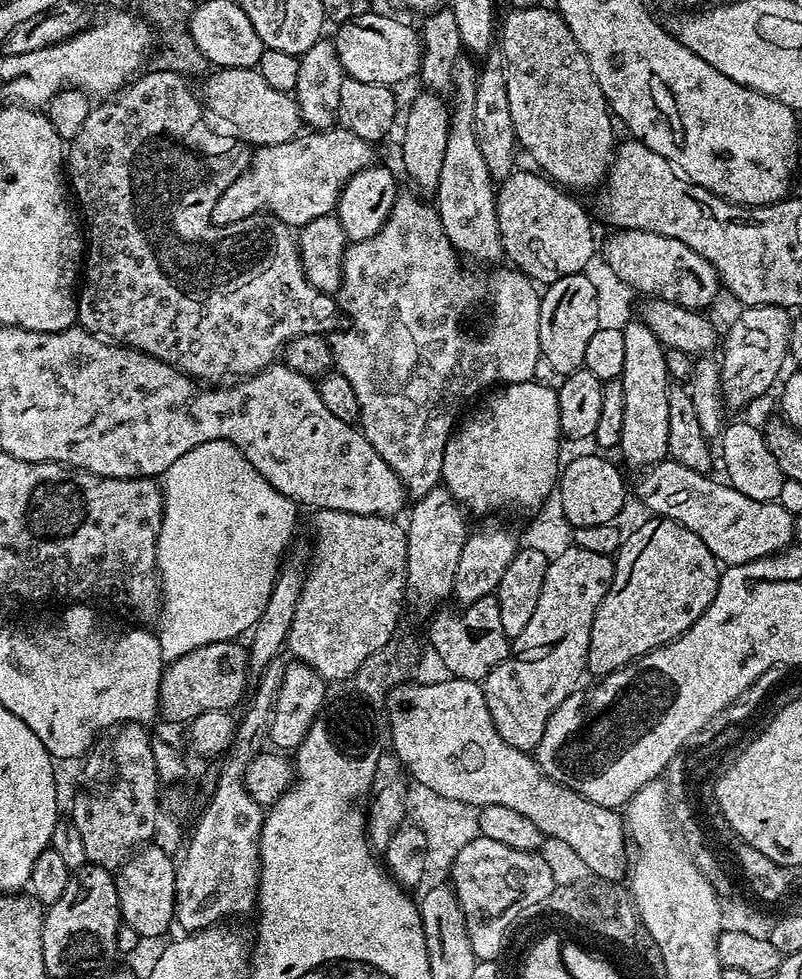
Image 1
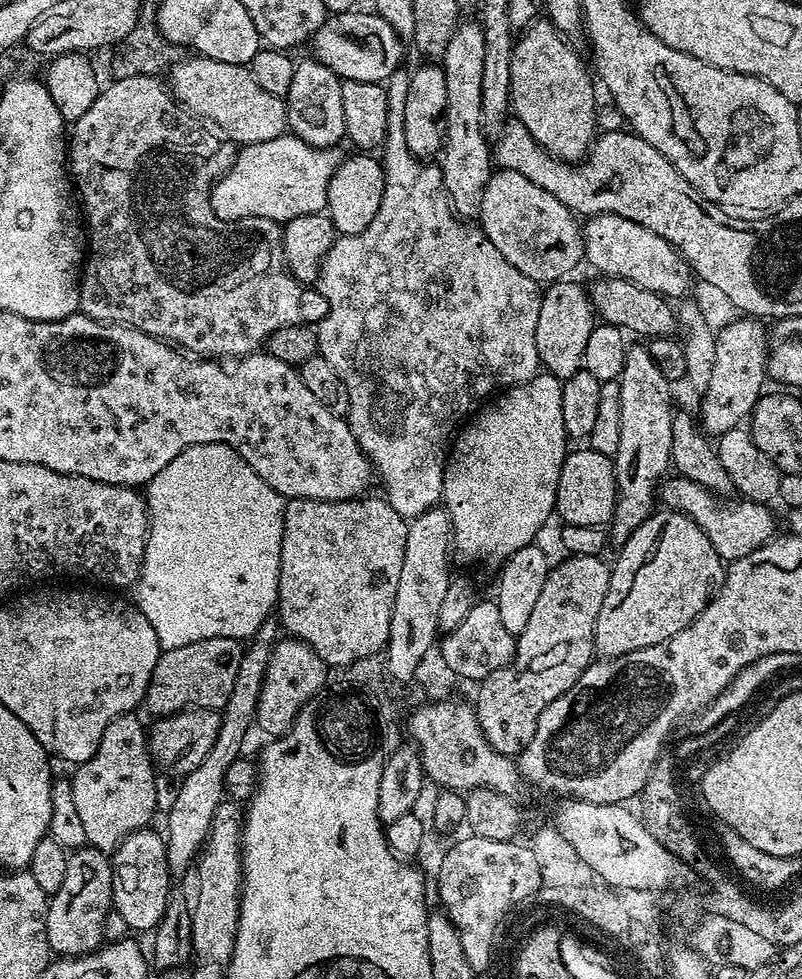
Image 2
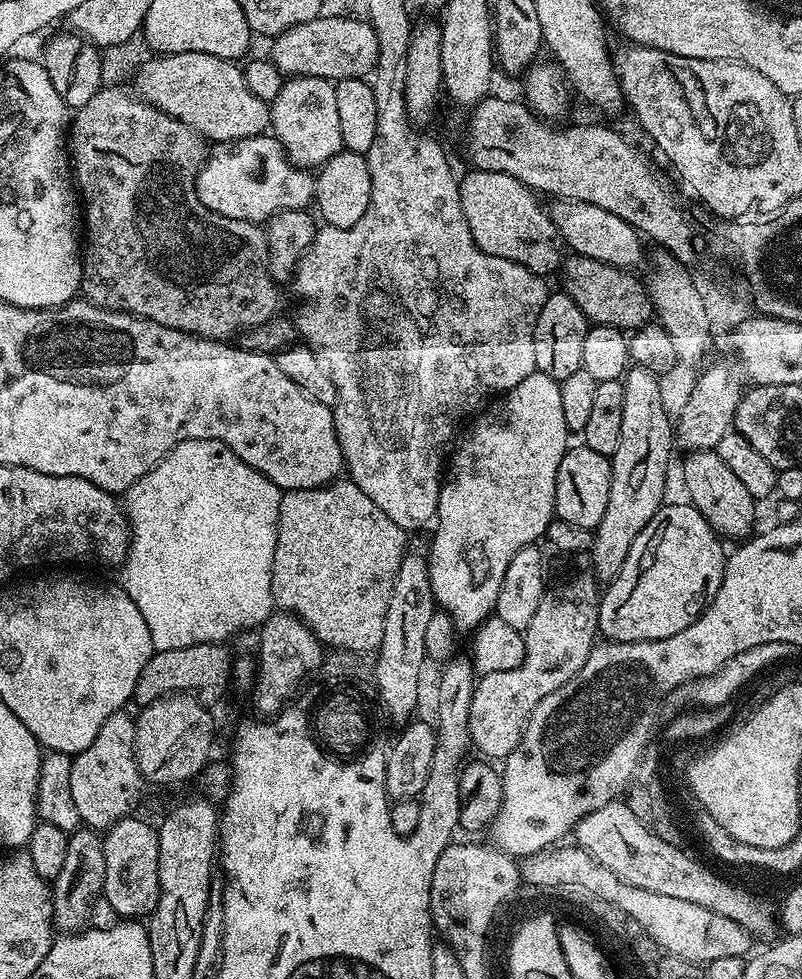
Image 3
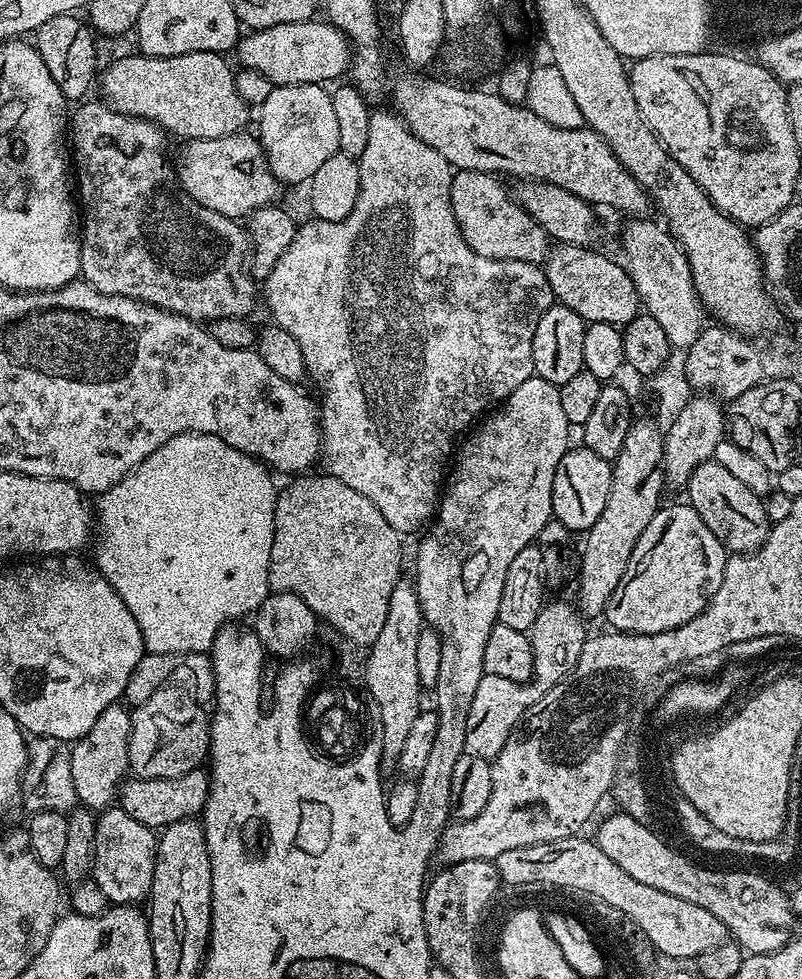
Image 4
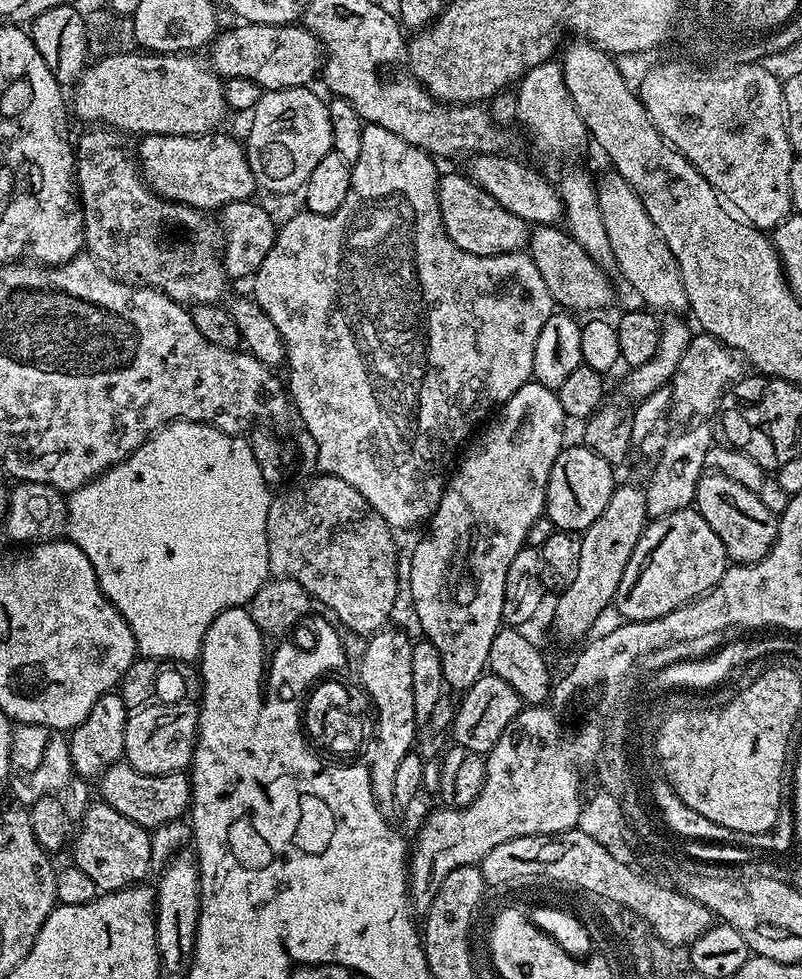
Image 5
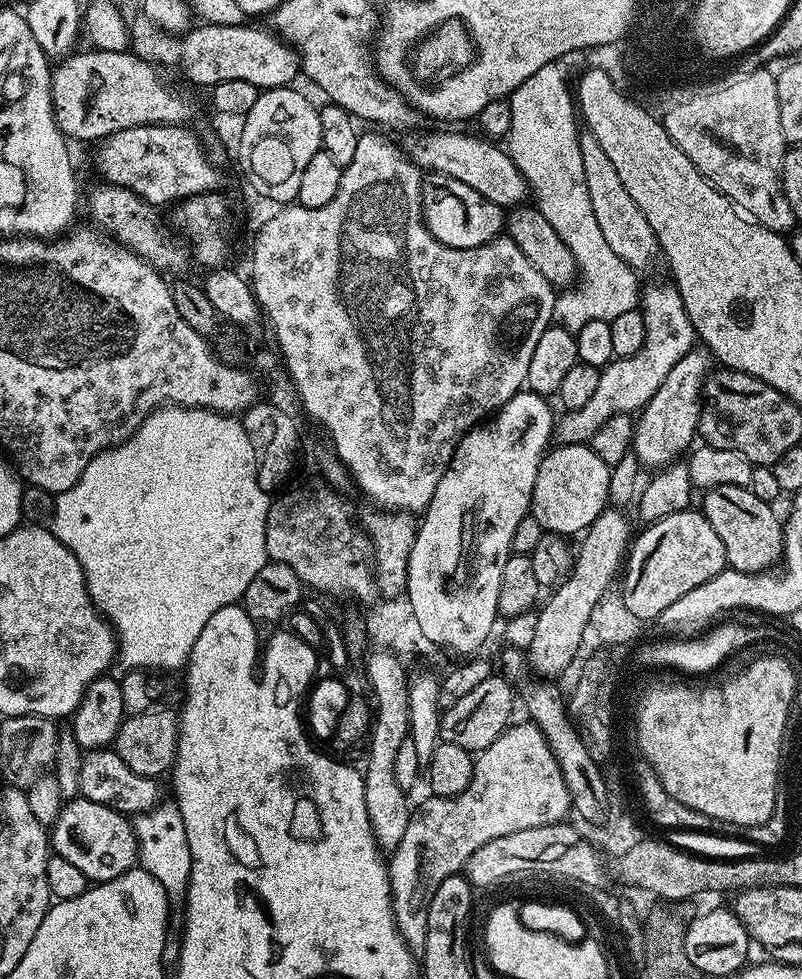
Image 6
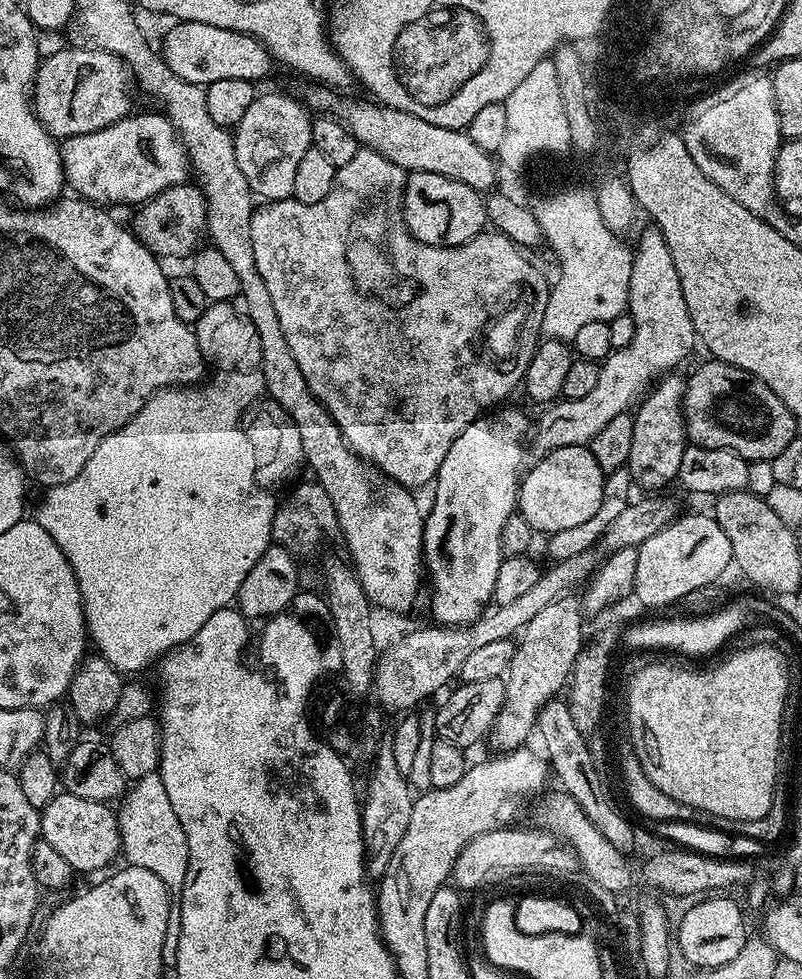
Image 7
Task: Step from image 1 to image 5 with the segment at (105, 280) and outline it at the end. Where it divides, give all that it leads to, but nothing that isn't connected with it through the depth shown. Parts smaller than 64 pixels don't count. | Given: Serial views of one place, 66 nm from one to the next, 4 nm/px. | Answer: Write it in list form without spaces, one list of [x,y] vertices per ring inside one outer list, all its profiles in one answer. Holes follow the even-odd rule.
[[[92,126],[77,139],[74,144],[74,184],[78,189],[78,199],[80,201],[80,210],[82,213],[82,240],[86,245],[87,251],[93,260],[99,262],[111,275],[125,281],[135,282],[140,286],[149,288],[157,288],[162,294],[166,294],[174,302],[185,306],[193,304],[220,304],[224,296],[224,280],[226,281],[226,273],[224,270],[224,262],[222,259],[222,236],[218,231],[217,225],[207,220],[205,213],[199,208],[192,208],[188,204],[175,204],[172,200],[168,200],[149,186],[138,167],[137,161],[119,144],[117,133],[109,130],[104,126]]]

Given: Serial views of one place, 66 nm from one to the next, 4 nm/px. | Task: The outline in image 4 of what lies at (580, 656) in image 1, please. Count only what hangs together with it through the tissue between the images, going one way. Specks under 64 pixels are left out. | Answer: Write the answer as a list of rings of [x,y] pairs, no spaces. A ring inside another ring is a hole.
[[[556,600],[553,604],[552,601],[545,603],[544,609],[538,614],[530,633],[534,650],[534,670],[528,683],[519,684],[510,682],[510,678],[486,675],[482,682],[478,682],[478,690],[474,690],[474,702],[470,702],[470,714],[466,714],[465,752],[478,754],[490,762],[495,760],[502,746],[506,746],[506,738],[510,738],[510,734],[519,726],[530,706],[534,706],[538,698],[542,698],[576,669],[586,639],[586,620],[573,605],[572,608],[564,600]]]

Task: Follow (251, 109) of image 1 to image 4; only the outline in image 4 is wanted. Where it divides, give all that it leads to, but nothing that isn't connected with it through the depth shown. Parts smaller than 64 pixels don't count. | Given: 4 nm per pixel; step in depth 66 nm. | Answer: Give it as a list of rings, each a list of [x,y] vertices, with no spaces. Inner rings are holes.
[[[196,52],[178,54],[177,57],[150,57],[130,54],[121,60],[112,60],[109,68],[103,69],[98,88],[104,91],[103,99],[111,104],[115,112],[149,120],[163,128],[165,133],[181,136],[181,141],[205,140],[232,136],[245,127],[250,109],[234,87],[236,72],[218,52]]]

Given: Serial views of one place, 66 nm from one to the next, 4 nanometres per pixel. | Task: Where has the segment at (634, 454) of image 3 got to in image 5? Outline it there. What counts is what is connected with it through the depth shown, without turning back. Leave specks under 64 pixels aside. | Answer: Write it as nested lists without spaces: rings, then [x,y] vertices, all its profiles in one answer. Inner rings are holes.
[[[623,484],[613,488],[610,502],[606,502],[606,510],[602,510],[602,514],[598,514],[598,518],[594,518],[594,522],[590,522],[588,529],[580,536],[578,574],[574,582],[555,597],[556,628],[568,640],[587,637],[598,614],[613,606],[618,582],[622,582],[622,574],[626,574],[626,562],[630,562],[630,554],[634,554],[638,538],[642,538],[644,529],[650,523],[645,489],[640,484]]]

